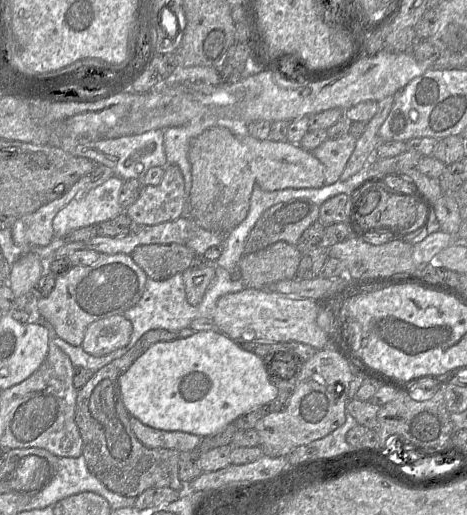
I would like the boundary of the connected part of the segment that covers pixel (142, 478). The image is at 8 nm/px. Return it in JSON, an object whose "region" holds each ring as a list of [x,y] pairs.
{"region":[[[152,329],[144,333],[123,356],[95,371],[90,380],[78,390],[75,421],[83,442],[82,456],[88,470],[109,490],[123,496],[137,497],[153,487],[181,490],[179,454],[174,449],[148,448],[134,434],[130,414],[121,394],[119,377],[150,346],[179,338],[180,330]]]}

